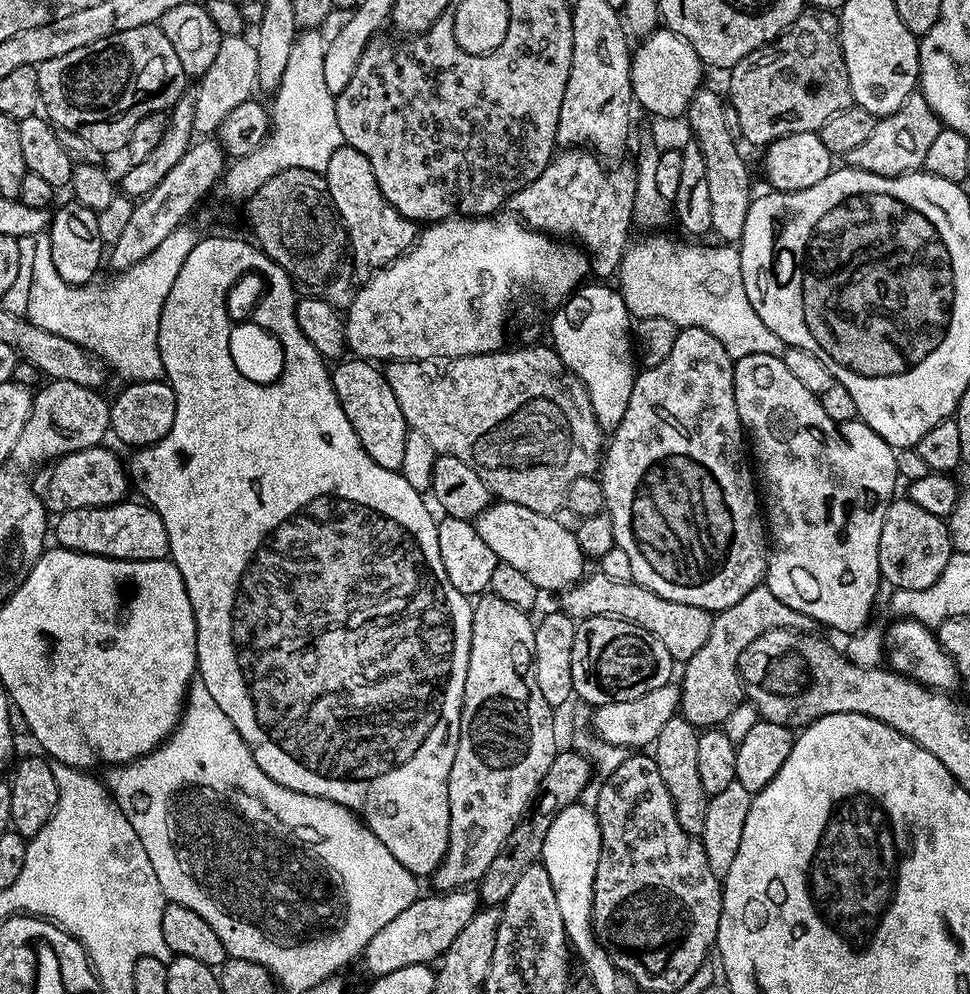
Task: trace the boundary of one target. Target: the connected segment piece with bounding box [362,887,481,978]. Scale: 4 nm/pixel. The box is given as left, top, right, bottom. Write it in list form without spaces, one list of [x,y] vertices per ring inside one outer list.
[[[471,887],[457,888],[455,892],[440,892],[436,896],[421,895],[402,914],[398,914],[370,938],[364,947],[362,965],[375,978],[382,974],[394,974],[394,970],[402,970],[402,966],[415,964],[431,965],[439,961],[444,951],[458,938],[462,926],[474,918],[481,907],[480,897]]]

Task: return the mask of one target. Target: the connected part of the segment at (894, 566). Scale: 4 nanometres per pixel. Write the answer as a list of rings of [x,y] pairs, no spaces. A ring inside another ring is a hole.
[[[896,498],[889,504],[882,522],[882,538],[878,538],[878,566],[889,589],[926,590],[926,586],[934,586],[953,551],[947,523],[941,517],[914,506],[907,498]]]

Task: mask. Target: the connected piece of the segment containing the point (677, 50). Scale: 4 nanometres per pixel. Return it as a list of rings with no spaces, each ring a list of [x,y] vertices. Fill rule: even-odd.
[[[663,26],[643,37],[632,54],[632,98],[652,116],[672,120],[687,113],[694,94],[705,83],[706,65],[698,58],[694,46],[678,33]]]

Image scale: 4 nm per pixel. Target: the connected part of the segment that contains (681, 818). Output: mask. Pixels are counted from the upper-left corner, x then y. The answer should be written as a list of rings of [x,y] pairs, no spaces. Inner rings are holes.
[[[677,714],[662,726],[654,745],[654,755],[658,762],[658,770],[662,773],[662,782],[666,782],[666,790],[670,790],[670,798],[674,802],[674,814],[678,814],[678,822],[682,830],[693,838],[702,834],[702,826],[706,823],[706,806],[710,797],[702,790],[702,781],[698,775],[698,738],[700,732],[686,718]]]

